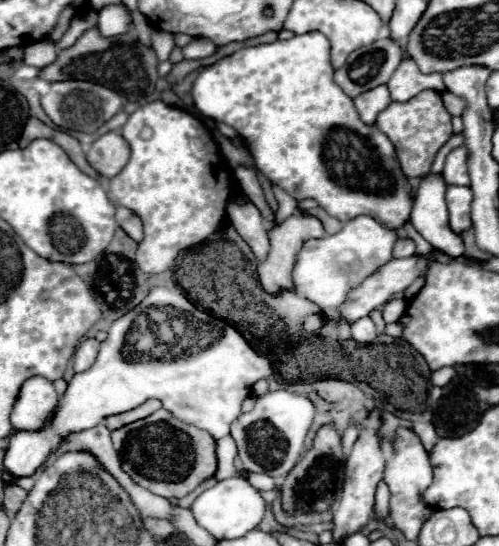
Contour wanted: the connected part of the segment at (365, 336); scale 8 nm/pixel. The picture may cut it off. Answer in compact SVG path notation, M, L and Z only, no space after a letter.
M362 317L352 325L352 339L356 339L358 343L372 343L378 337L378 331L372 323L370 317Z

